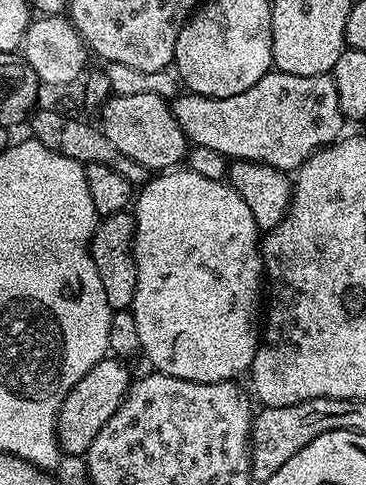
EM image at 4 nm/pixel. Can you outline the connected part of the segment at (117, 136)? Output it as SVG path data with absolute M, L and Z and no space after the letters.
M152 92L117 93L102 104L102 111L101 128L113 147L134 162L141 163L149 171L167 171L176 168L186 158L189 142L181 131L180 124L173 118L170 102L166 98L153 95Z

